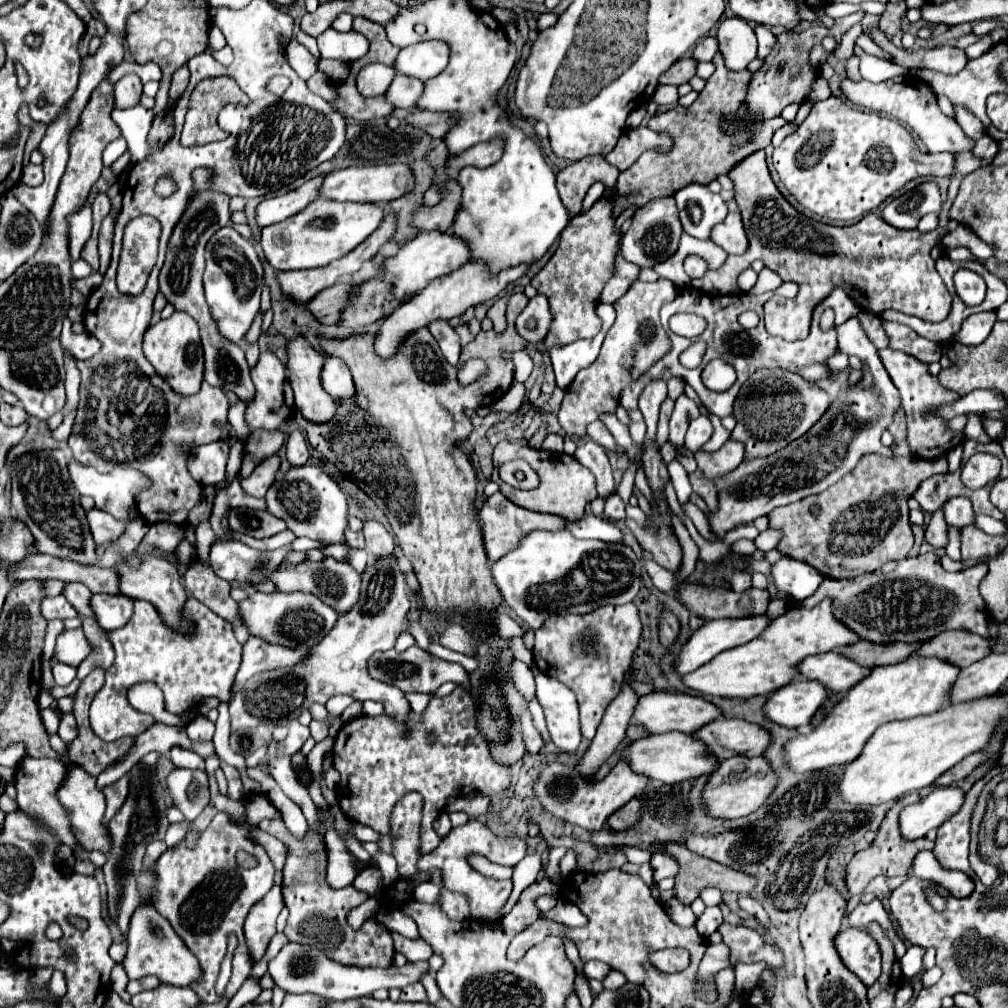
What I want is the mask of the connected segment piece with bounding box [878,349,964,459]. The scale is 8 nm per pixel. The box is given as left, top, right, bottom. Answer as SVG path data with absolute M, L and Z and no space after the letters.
M880 349L878 351L890 379L900 391L902 397L902 409L906 411L906 421L908 421L908 443L910 451L918 459L934 459L940 455L946 455L952 447L956 447L960 441L964 441L964 433L952 433L946 429L946 421L936 417L932 411L944 403L952 403L958 399L958 395L952 395L952 391L944 389L934 375L928 373L928 365L920 363L918 359L902 353L902 351L892 351L892 349Z

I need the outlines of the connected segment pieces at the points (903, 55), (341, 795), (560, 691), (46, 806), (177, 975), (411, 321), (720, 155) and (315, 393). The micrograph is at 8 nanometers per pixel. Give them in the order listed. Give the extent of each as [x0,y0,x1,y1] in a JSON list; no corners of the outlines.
[[870,29,966,75],[332,689,510,855],[536,673,582,753],[16,757,77,847],[122,903,200,987],[376,265,528,359],[612,53,786,217],[288,337,338,423]]

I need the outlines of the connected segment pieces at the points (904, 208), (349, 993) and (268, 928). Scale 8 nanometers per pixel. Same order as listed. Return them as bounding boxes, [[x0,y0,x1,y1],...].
[[882,181,942,229],[268,943,430,1001],[244,885,284,959]]

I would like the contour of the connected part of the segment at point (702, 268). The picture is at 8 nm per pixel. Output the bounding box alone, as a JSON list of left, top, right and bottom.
[684,255,708,279]

